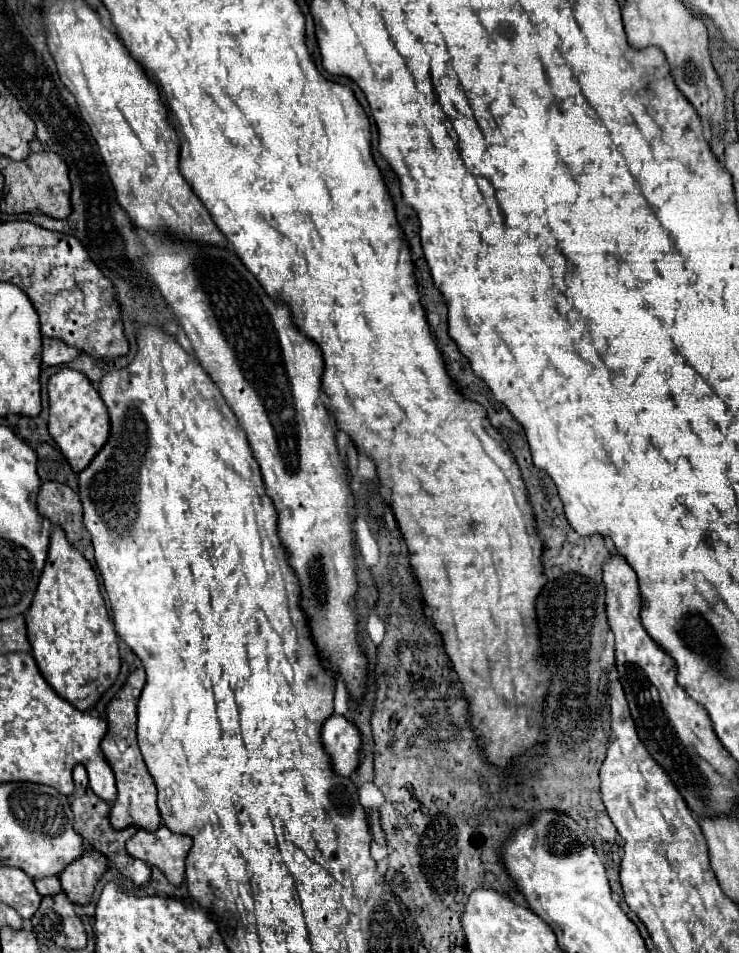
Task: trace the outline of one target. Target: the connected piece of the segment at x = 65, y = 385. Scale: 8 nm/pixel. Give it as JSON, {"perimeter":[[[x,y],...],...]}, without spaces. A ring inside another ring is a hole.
{"perimeter":[[[63,368],[49,378],[47,384],[49,392],[49,432],[53,440],[59,444],[61,452],[69,460],[73,472],[81,472],[89,466],[95,454],[105,446],[109,438],[109,412],[93,388],[91,380],[71,368]]]}

